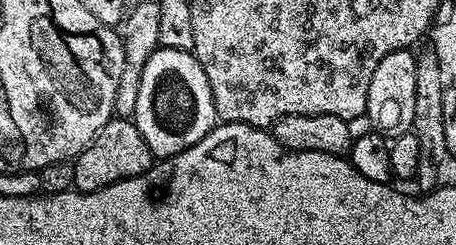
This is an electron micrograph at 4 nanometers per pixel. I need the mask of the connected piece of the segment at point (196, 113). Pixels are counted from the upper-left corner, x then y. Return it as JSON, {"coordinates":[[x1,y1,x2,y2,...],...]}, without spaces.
{"coordinates":[[162,46,152,52,140,76,140,96,136,96,136,112,132,121,140,136,144,136,144,144,148,144,151,155,158,160,176,156,184,152,184,148,192,148,192,144,204,140,204,136,214,129,218,113,212,100,212,88,208,84,208,76,204,76,204,68,200,68,191,51]]}

